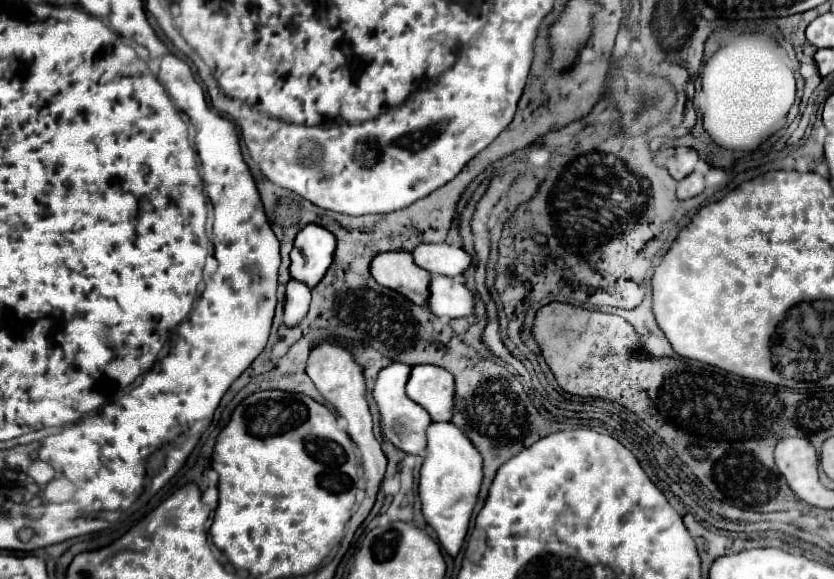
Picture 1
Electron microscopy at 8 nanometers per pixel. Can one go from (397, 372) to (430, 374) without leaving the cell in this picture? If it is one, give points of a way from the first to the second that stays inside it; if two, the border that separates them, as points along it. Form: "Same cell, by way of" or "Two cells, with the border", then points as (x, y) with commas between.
Two cells, with the border (413, 368), (405, 388), (406, 393), (412, 401), (415, 401), (428, 411), (433, 422)

